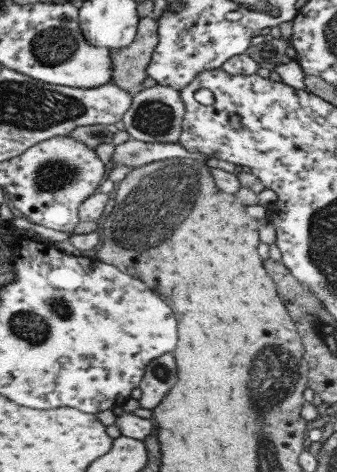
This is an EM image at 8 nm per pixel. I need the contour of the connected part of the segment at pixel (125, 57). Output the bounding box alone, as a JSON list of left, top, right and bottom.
[108,16,157,92]

